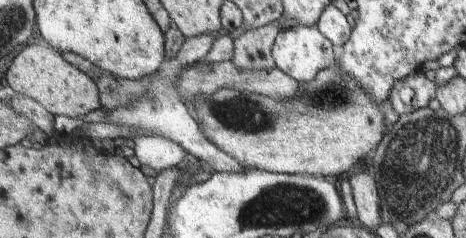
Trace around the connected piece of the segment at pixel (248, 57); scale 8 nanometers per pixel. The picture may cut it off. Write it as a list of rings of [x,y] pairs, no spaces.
[[[278,21],[258,29],[249,29],[235,41],[235,64],[240,69],[277,67],[272,53],[277,35],[283,30]]]

